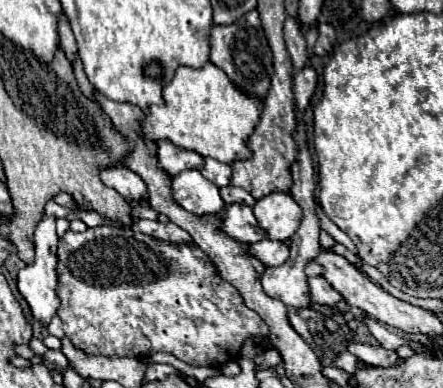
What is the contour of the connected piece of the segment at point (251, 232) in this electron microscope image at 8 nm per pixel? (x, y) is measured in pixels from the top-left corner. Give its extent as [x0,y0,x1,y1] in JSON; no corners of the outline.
[223,205,265,243]

